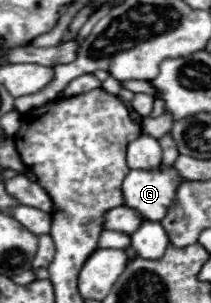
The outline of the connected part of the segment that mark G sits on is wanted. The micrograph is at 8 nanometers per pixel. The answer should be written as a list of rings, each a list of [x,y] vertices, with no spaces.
[[[174,167],[154,171],[130,171],[122,183],[124,205],[146,221],[162,221],[176,197],[182,177]]]

